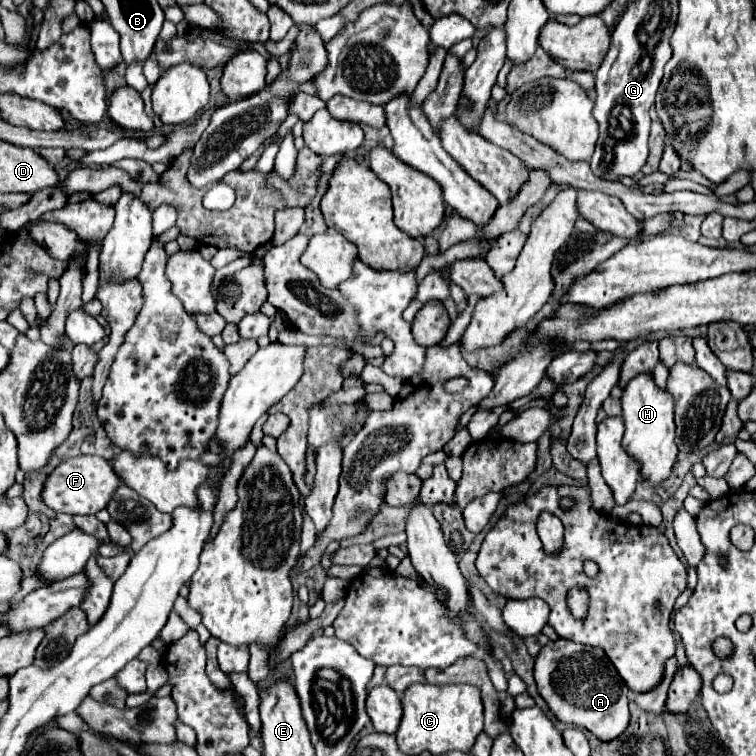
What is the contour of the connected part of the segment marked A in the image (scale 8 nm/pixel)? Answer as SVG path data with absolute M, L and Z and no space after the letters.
M570 640L548 642L536 656L534 680L540 696L560 722L582 726L600 740L612 740L626 730L630 720L628 688L600 648Z

